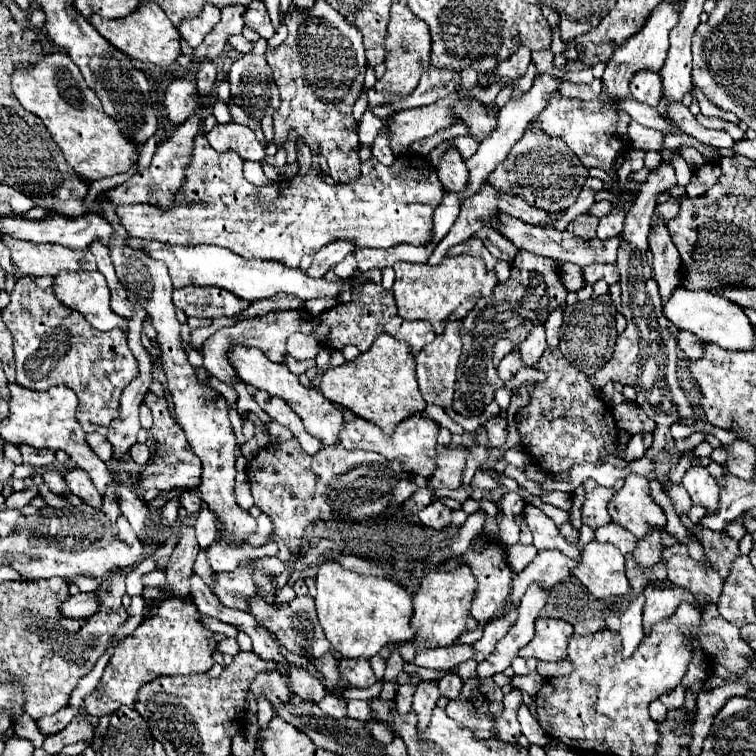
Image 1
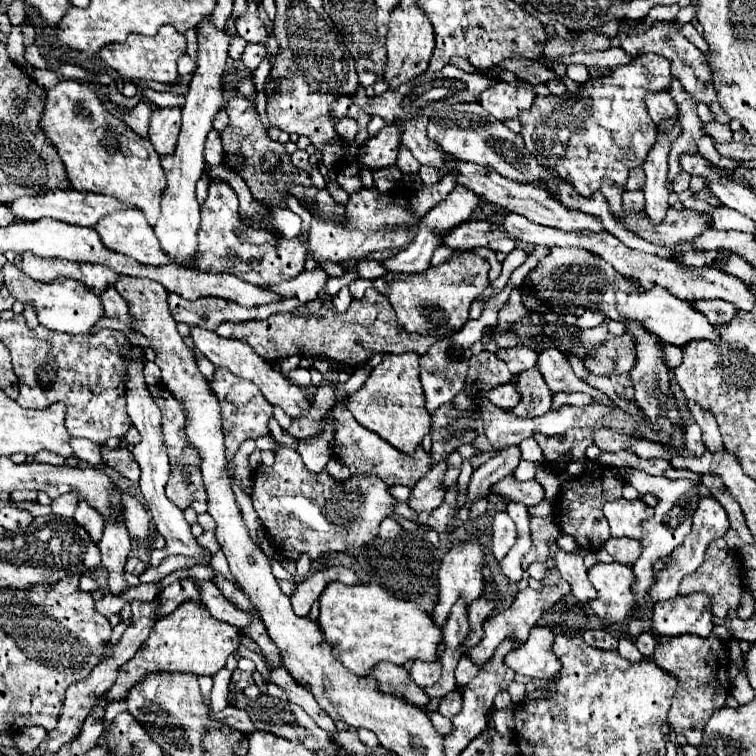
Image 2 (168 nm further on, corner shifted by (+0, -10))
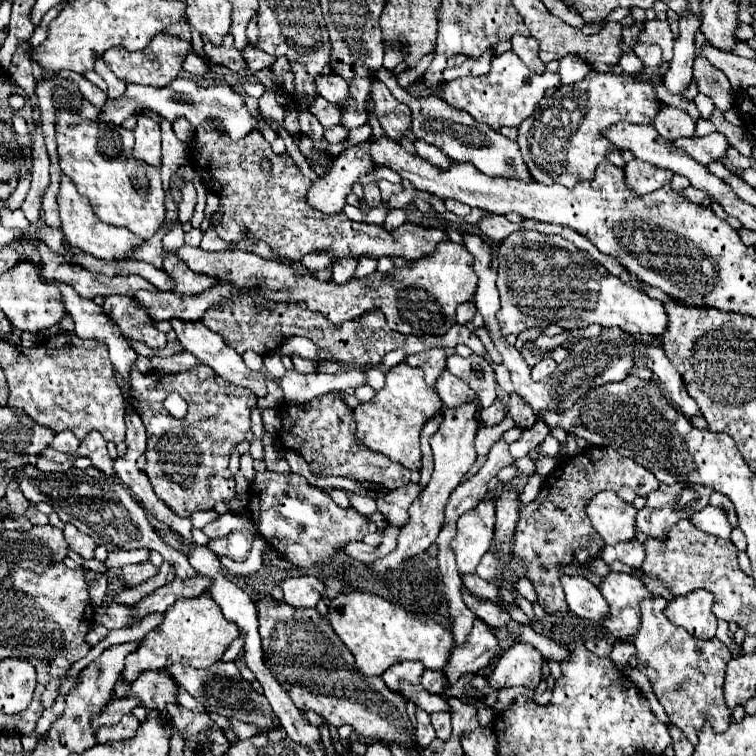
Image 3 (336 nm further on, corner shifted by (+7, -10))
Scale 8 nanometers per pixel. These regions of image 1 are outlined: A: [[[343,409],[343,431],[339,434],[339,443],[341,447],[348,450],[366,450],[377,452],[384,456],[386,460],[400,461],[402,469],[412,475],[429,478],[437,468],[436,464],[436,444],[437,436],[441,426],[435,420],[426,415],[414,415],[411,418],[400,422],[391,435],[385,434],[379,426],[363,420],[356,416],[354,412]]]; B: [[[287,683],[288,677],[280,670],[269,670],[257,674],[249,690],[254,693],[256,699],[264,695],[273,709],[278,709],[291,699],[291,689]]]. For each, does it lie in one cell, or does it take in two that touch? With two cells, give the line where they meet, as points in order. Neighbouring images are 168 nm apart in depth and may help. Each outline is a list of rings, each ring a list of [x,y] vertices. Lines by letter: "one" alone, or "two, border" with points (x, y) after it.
A: one
B: one

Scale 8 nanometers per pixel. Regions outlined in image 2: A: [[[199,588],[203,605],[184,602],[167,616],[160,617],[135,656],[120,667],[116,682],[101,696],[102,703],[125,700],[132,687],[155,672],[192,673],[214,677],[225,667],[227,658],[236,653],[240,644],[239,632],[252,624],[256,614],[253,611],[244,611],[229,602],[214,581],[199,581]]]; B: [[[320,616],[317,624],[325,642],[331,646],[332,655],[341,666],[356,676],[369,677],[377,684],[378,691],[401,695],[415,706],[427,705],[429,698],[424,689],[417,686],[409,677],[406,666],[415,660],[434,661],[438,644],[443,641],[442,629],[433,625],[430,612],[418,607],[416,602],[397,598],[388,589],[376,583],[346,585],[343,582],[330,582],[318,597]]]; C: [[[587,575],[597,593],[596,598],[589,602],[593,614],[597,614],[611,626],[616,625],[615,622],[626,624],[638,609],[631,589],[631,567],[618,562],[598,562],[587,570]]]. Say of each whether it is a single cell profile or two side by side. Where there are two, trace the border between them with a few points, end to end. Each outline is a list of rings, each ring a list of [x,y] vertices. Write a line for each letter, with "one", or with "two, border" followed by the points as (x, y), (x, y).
A: two, border (202, 605), (217, 619), (227, 622), (240, 630)
B: two, border (405, 667), (392, 661), (382, 660), (366, 674), (367, 676)
C: one

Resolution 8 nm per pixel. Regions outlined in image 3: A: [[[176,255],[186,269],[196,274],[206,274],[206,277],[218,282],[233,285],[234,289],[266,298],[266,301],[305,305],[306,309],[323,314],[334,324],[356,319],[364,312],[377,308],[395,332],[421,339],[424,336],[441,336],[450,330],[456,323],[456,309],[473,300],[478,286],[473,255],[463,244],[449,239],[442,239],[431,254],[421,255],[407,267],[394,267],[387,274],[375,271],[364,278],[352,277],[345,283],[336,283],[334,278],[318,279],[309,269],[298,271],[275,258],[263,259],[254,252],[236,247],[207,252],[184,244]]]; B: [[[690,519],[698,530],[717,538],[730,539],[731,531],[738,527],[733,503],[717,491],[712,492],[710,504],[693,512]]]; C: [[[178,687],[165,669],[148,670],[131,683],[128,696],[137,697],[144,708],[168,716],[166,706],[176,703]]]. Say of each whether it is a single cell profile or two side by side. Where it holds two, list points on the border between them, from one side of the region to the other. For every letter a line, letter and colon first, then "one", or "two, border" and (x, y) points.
A: one
B: two, border (710, 502), (724, 512), (733, 527)
C: one

